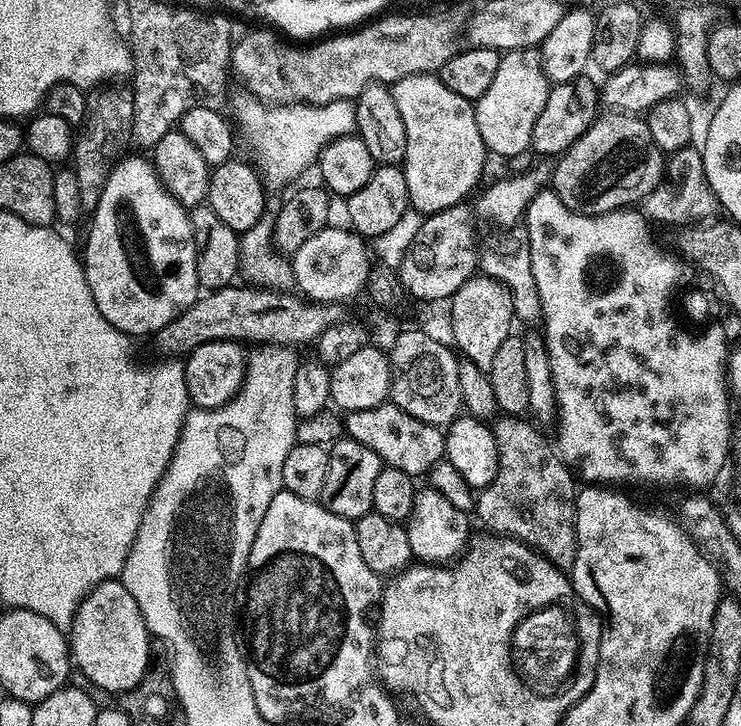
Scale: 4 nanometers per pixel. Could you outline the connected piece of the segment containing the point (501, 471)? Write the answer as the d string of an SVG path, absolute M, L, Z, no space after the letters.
M501 415L491 430L498 446L498 474L494 474L492 484L479 489L474 500L475 519L477 516L492 531L489 533L497 537L521 540L545 556L555 568L571 569L576 557L578 491L573 469L520 416Z

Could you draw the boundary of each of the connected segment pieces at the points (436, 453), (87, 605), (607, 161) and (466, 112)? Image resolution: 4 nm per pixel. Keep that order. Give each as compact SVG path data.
M391 402L382 403L370 410L343 413L342 428L347 439L374 450L374 454L378 454L380 461L387 467L402 470L413 478L423 477L429 468L445 459L444 432L439 427L411 417Z
M119 579L107 580L93 590L76 612L76 621L70 629L70 655L75 667L82 674L86 674L90 682L98 682L102 690L113 694L131 693L139 688L140 681L149 675L148 655L152 652L152 643L153 637L148 631L148 623L144 621L142 610L138 608L138 602L134 602L128 585Z
M615 110L601 115L592 121L592 124L579 138L565 149L555 161L556 169L550 172L550 188L558 199L571 212L581 212L583 216L600 216L603 212L615 212L636 206L643 201L660 184L666 172L666 156L654 142L648 129L647 119L636 114L617 112Z
M434 74L407 76L391 90L404 127L402 167L409 205L420 214L431 214L460 204L484 172L486 149L478 134L475 103L454 94Z

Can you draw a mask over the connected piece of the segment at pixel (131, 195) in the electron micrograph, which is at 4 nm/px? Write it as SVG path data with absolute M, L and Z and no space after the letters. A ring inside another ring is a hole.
M125 155L109 173L108 181L102 190L101 200L97 204L96 211L91 213L92 229L88 232L88 241L84 244L84 252L82 248L82 263L87 271L88 285L94 294L96 305L106 320L127 336L139 338L139 336L148 336L151 332L152 335L159 334L166 325L174 318L178 318L195 302L201 295L202 289L200 286L200 262L196 246L196 230L192 226L192 217L189 209L185 208L168 191L159 173L156 171L155 163L151 159L143 160L140 156L127 156Z

